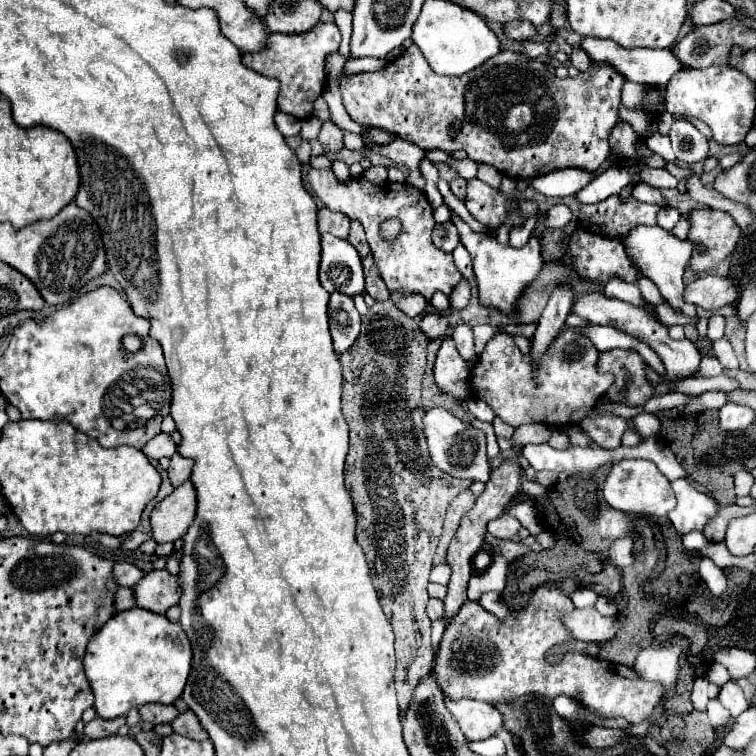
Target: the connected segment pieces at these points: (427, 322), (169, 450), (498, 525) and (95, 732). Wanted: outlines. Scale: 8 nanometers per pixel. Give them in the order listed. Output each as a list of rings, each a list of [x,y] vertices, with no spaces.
[[[427,313],[423,319],[421,319],[421,331],[425,333],[425,337],[429,341],[435,341],[439,337],[443,337],[447,333],[447,317],[441,315],[441,313]]]
[[[159,433],[153,439],[145,443],[141,449],[149,459],[161,459],[161,457],[171,457],[175,453],[175,441],[167,433]]]
[[[503,513],[497,519],[487,523],[487,531],[497,539],[509,539],[509,537],[517,535],[519,529],[521,529],[521,523],[507,513]]]
[[[95,717],[93,721],[89,721],[83,729],[83,735],[93,739],[93,737],[107,737],[107,735],[115,735],[117,729],[125,723],[125,717],[115,717],[115,719],[103,719],[103,717]]]

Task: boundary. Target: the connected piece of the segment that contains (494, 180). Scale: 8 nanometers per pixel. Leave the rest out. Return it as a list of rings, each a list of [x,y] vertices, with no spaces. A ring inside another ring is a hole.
[[[479,165],[477,177],[479,177],[483,183],[491,185],[493,189],[499,189],[499,187],[501,187],[501,179],[503,179],[503,175],[501,175],[495,167],[491,167],[491,165]]]

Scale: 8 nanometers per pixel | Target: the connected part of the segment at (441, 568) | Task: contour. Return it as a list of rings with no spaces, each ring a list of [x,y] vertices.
[[[443,563],[443,565],[435,565],[435,567],[431,569],[429,581],[431,581],[431,583],[439,583],[439,585],[447,585],[449,577],[451,577],[451,571],[449,571],[447,565]]]

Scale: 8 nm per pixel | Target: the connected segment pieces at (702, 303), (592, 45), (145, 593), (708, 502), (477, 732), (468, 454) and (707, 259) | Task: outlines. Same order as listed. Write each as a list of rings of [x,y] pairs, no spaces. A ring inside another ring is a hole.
[[[705,275],[685,287],[683,301],[711,311],[723,305],[733,305],[737,301],[739,291],[741,291],[741,285],[727,277]]]
[[[583,37],[579,47],[589,55],[593,63],[607,63],[627,81],[641,85],[665,85],[677,71],[683,69],[677,57],[673,57],[671,49],[625,49],[611,39],[595,39],[595,37]]]
[[[167,569],[145,573],[143,579],[131,589],[137,607],[153,613],[165,613],[171,605],[179,603],[177,575],[171,575]]]
[[[675,479],[671,487],[677,497],[677,507],[669,513],[669,521],[673,523],[677,533],[685,535],[693,529],[703,531],[705,523],[717,513],[715,501],[685,479]]]
[[[445,699],[445,705],[457,719],[467,741],[489,739],[491,735],[497,735],[497,731],[501,729],[501,721],[503,721],[501,713],[485,701]]]
[[[435,407],[435,409],[429,409],[423,417],[423,433],[429,445],[431,461],[437,469],[459,479],[471,479],[471,481],[483,481],[483,483],[489,479],[491,469],[489,469],[489,457],[485,451],[483,431],[463,423],[461,419],[451,415],[447,409]]]
[[[697,209],[691,211],[691,241],[695,245],[703,243],[705,253],[693,253],[689,269],[701,273],[711,271],[719,261],[723,261],[737,245],[741,235],[737,223],[725,211],[715,209]]]

